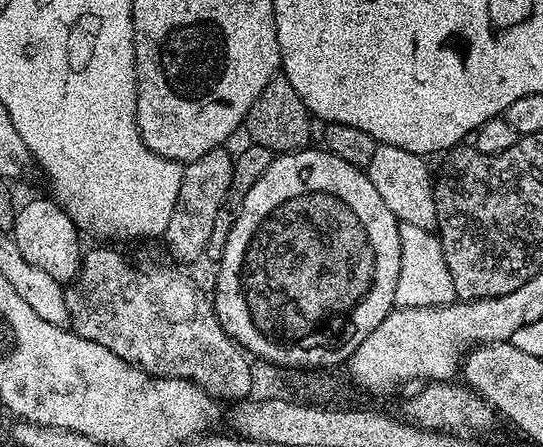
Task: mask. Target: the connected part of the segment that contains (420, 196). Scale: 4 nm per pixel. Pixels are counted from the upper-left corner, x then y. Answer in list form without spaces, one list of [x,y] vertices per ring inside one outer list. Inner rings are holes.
[[[376,144],[373,159],[369,159],[366,175],[377,187],[377,195],[381,195],[385,207],[393,211],[399,222],[414,223],[416,227],[434,230],[438,226],[437,207],[435,206],[435,190],[433,188],[433,173],[427,170],[422,156],[410,153],[401,147]]]

